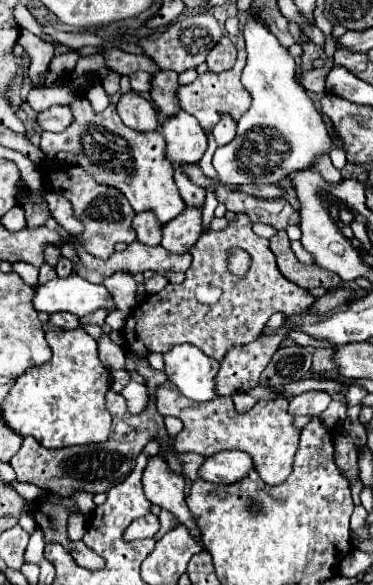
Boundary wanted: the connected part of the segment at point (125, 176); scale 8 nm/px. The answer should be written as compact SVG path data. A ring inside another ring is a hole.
M84 74L82 78L78 80L66 80L64 86L76 90L76 102L70 104L72 112L74 112L74 122L72 126L68 126L64 132L60 134L54 134L54 132L44 132L42 134L42 140L40 140L40 148L44 154L58 154L58 152L74 152L78 156L78 164L96 180L96 182L102 182L102 184L108 184L108 186L114 186L118 188L122 194L126 194L126 198L130 200L132 208L136 212L144 212L144 210L150 210L154 212L154 216L158 218L160 224L166 224L170 222L172 218L176 218L186 206L184 206L184 200L180 198L180 192L176 190L176 182L174 182L174 166L172 162L168 162L168 158L164 158L164 138L160 132L148 132L148 134L140 134L136 130L128 130L122 122L120 122L120 116L116 114L116 108L114 104L110 104L104 112L94 112L90 102L86 100L84 92L86 88L92 84L92 78L90 74Z

